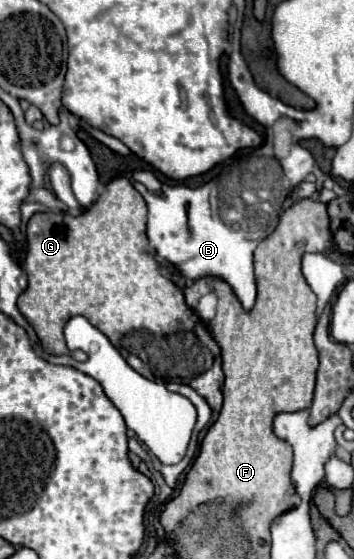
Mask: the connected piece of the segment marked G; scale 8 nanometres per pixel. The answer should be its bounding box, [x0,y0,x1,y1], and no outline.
[17,177,223,419]

